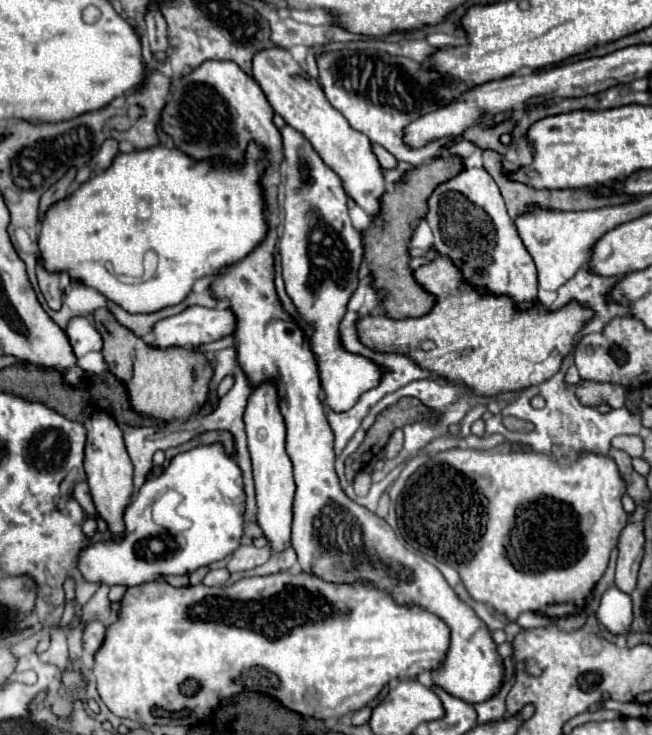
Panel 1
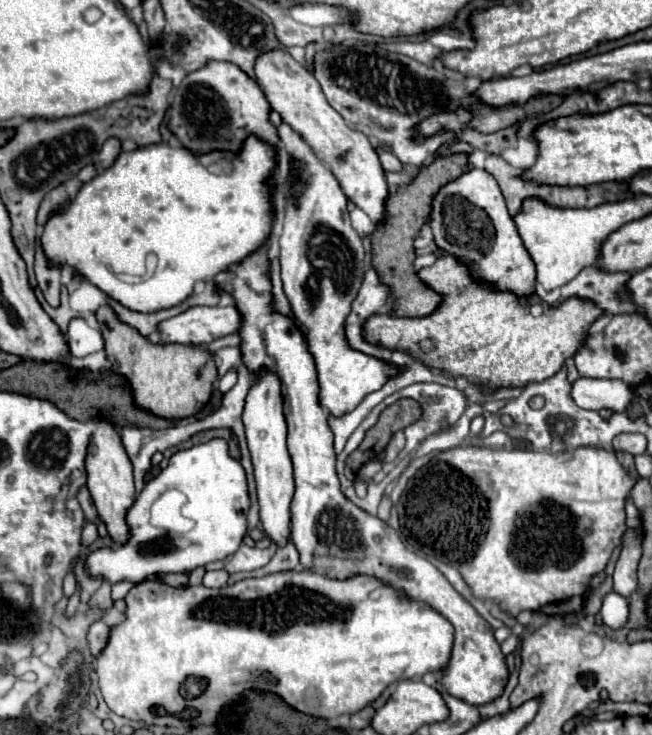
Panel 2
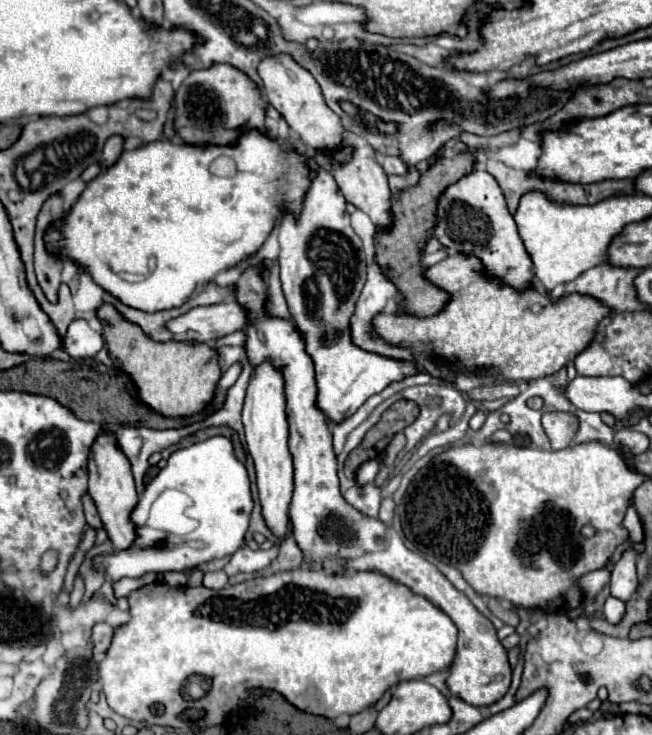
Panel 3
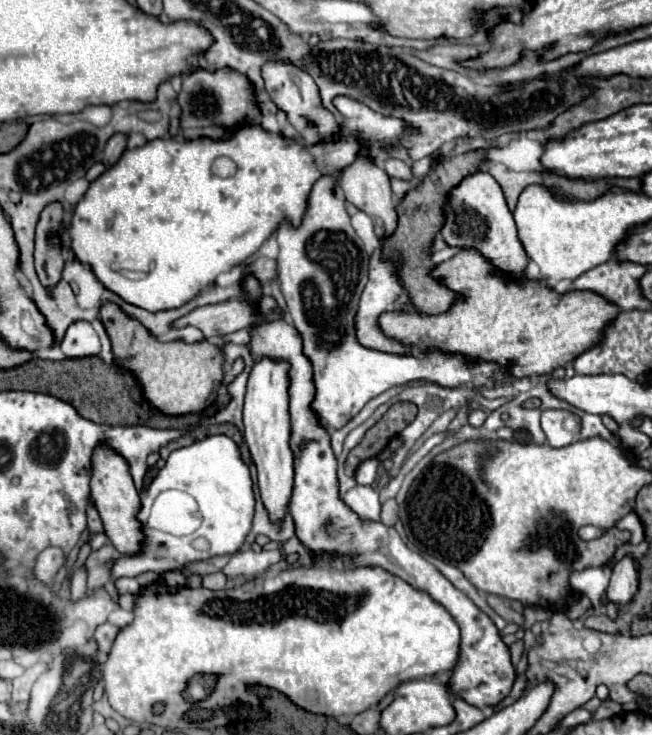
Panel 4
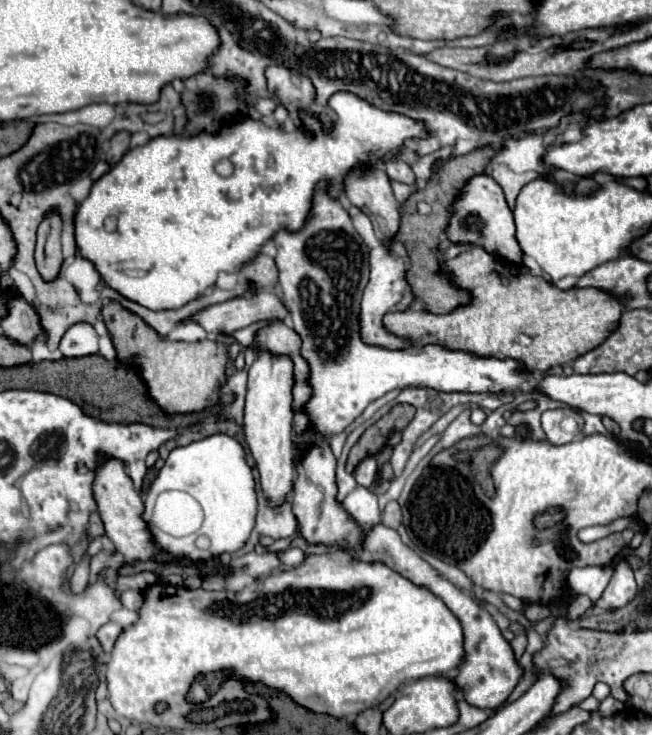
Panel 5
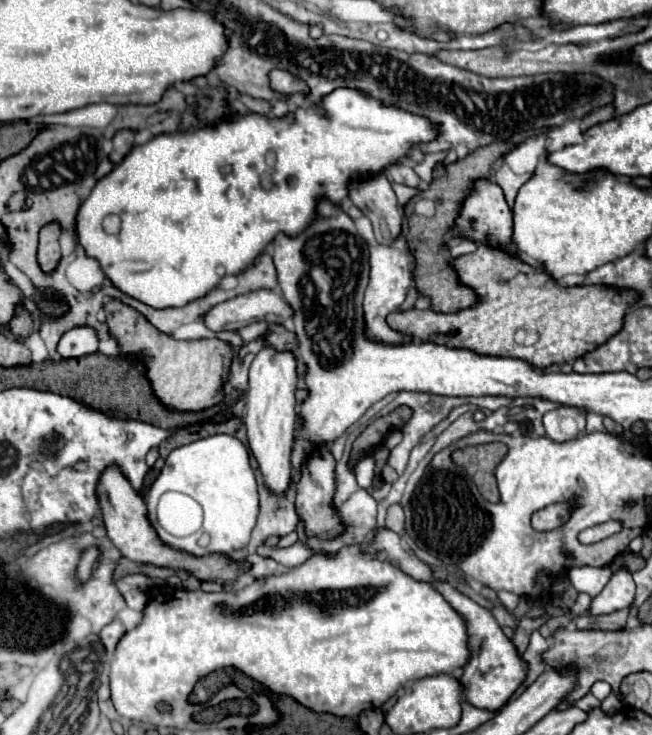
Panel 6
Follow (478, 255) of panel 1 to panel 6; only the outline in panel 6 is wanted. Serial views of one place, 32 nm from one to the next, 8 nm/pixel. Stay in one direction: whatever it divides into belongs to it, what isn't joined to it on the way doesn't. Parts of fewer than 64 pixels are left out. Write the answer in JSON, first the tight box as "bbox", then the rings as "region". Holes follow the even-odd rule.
{"bbox":[454,180,516,254],"region":[[[476,180],[472,194],[464,200],[460,216],[454,222],[454,236],[466,236],[474,242],[500,242],[500,246],[508,254],[516,254],[516,248],[512,244],[512,212],[510,206],[504,200],[502,188],[492,180]]]}

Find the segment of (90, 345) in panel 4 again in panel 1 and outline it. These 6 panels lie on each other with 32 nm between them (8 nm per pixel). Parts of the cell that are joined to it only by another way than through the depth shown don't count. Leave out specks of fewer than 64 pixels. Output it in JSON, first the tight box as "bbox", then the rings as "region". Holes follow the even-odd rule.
{"bbox":[66,316,102,358],"region":[[[76,316],[76,318],[72,318],[68,322],[66,336],[68,336],[70,344],[72,344],[72,352],[74,352],[76,358],[80,358],[80,356],[84,356],[84,354],[88,354],[92,350],[102,348],[102,336],[82,316]]]}

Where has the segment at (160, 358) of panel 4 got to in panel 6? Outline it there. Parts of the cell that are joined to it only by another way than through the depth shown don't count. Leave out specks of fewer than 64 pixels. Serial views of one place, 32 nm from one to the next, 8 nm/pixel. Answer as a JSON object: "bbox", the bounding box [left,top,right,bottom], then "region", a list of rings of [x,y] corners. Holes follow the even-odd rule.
{"bbox":[104,300,232,412],"region":[[[110,300],[104,304],[106,324],[110,334],[122,346],[122,354],[144,354],[148,378],[152,382],[154,394],[168,408],[190,412],[204,410],[216,406],[224,398],[224,374],[226,362],[232,360],[232,346],[220,338],[204,338],[204,340],[174,340],[168,334],[162,334],[158,328],[150,326],[142,314],[134,308],[122,304],[120,300]]]}

